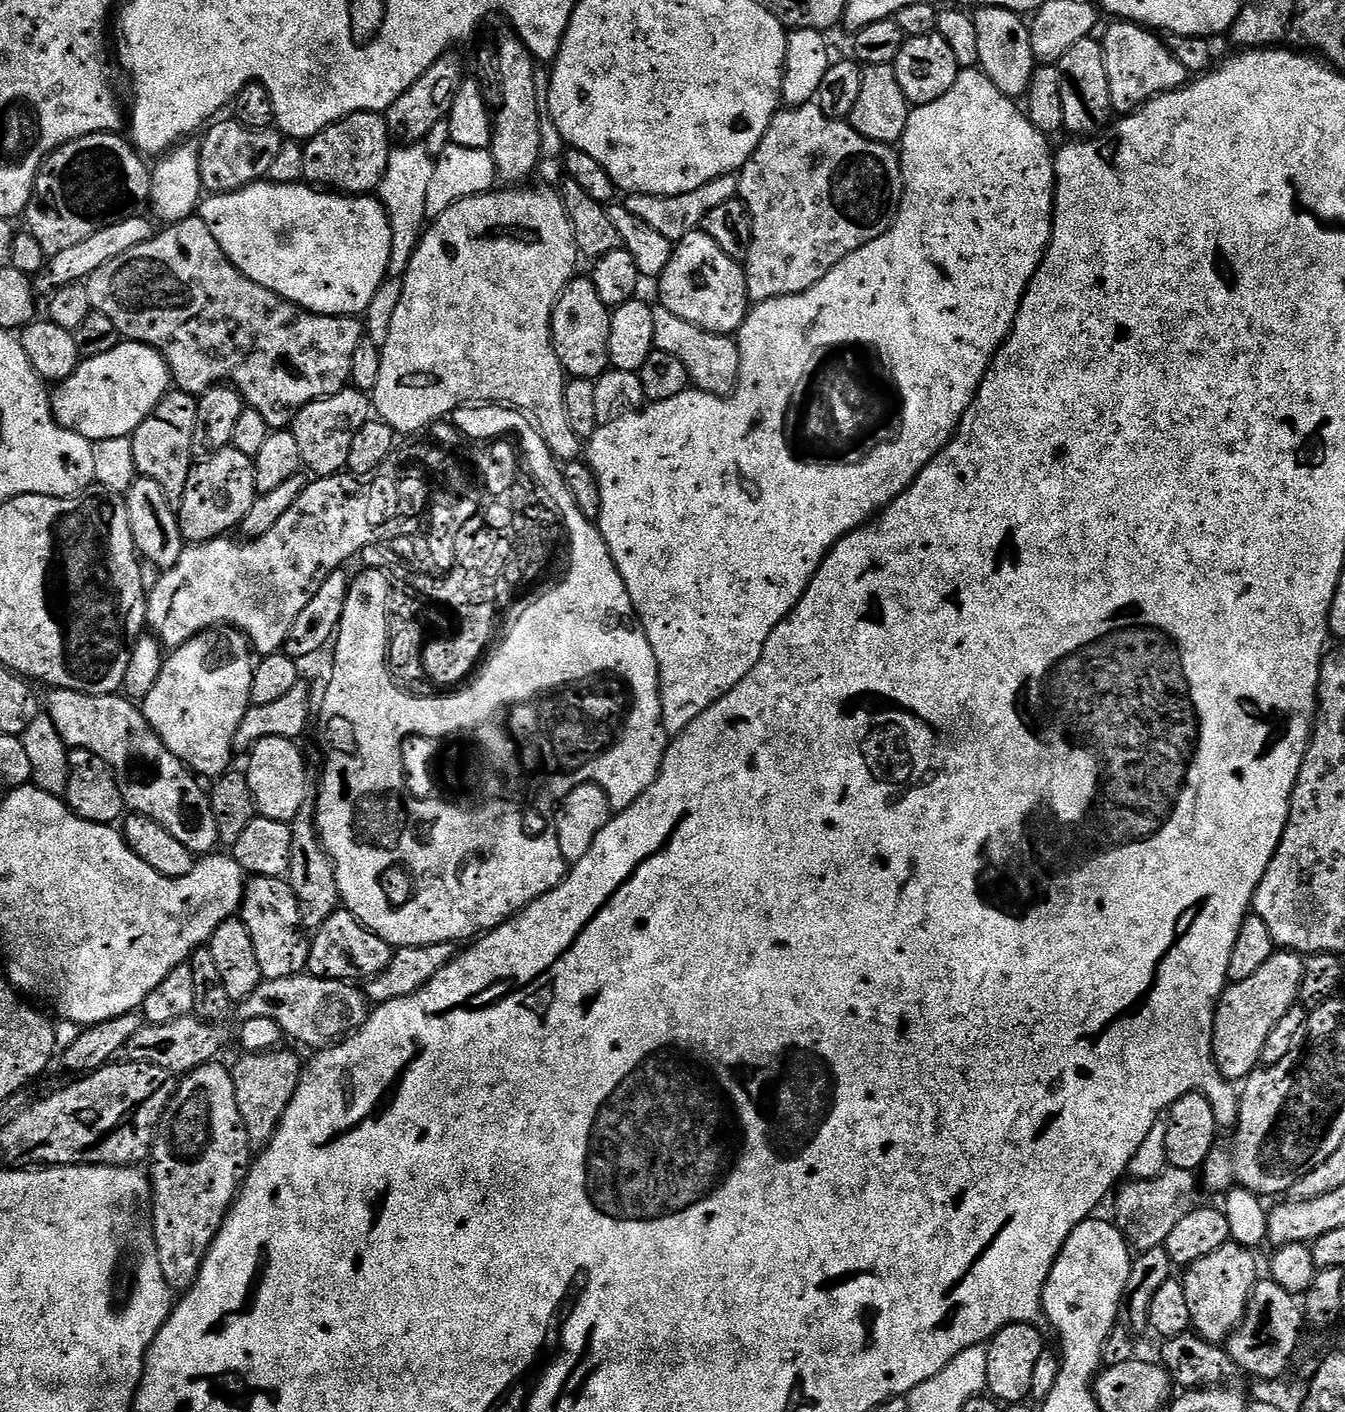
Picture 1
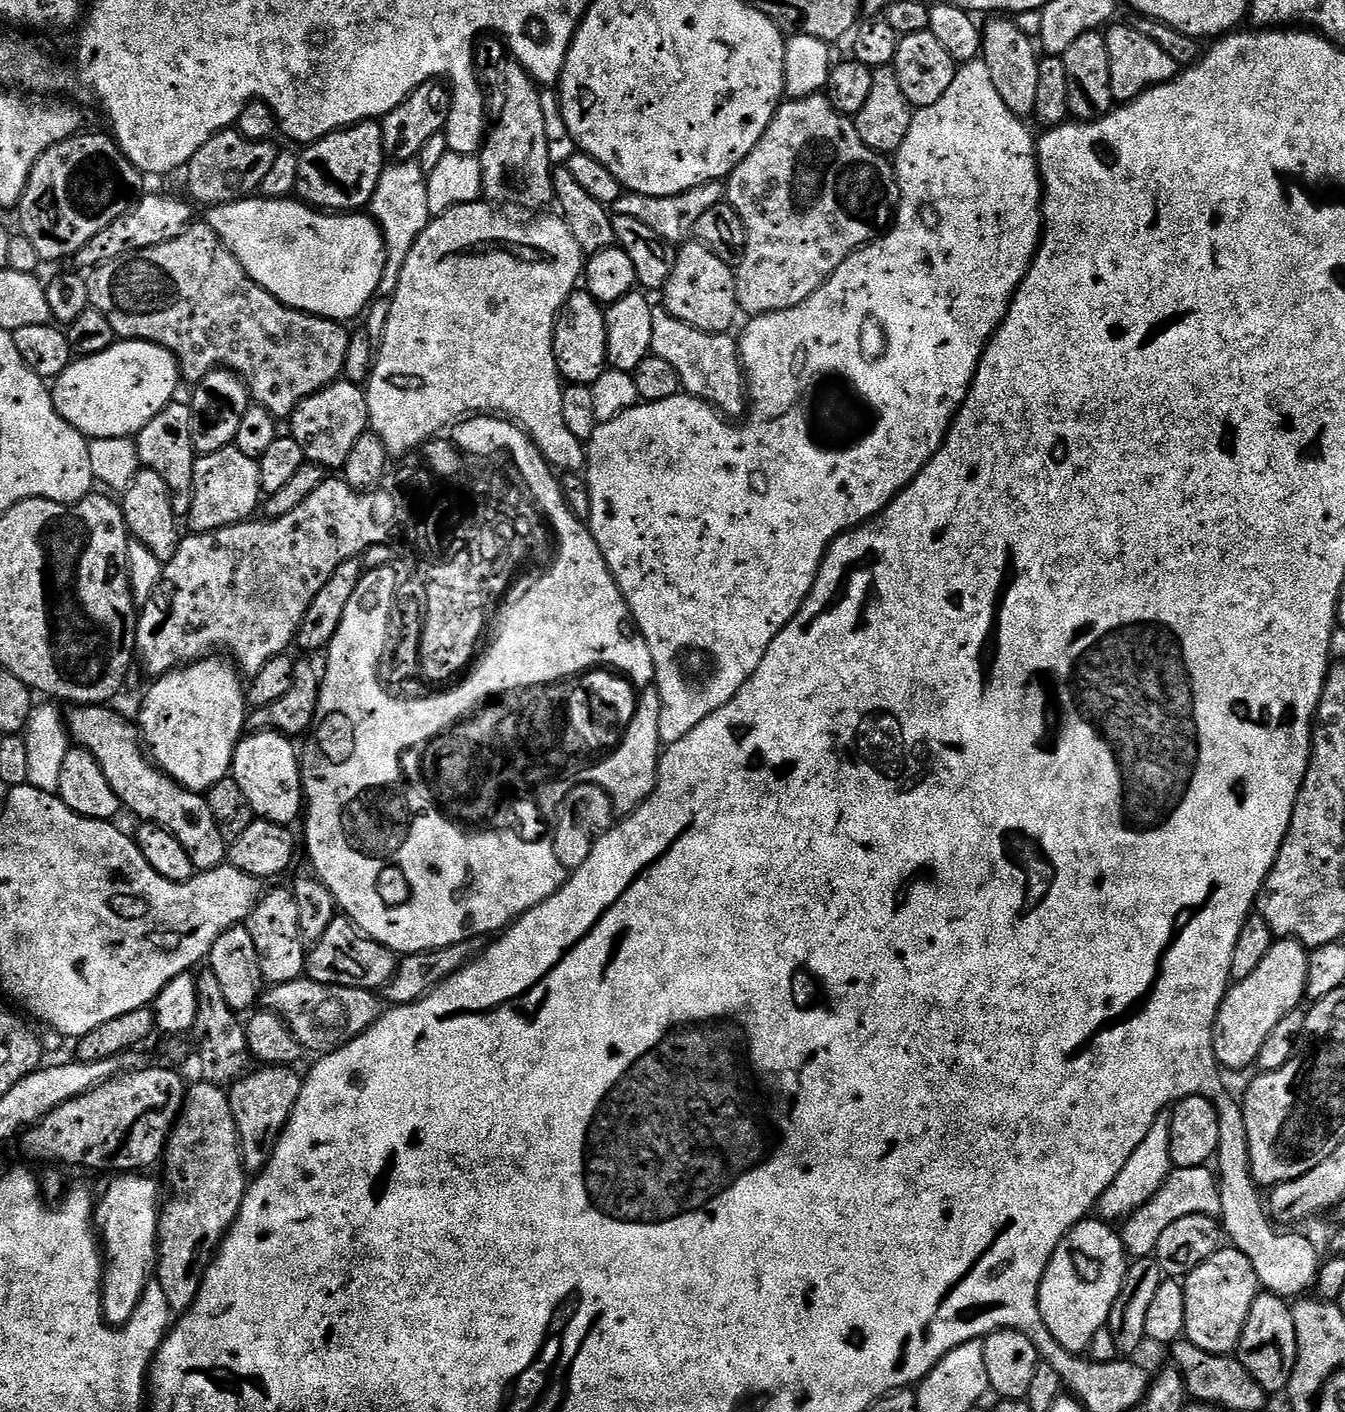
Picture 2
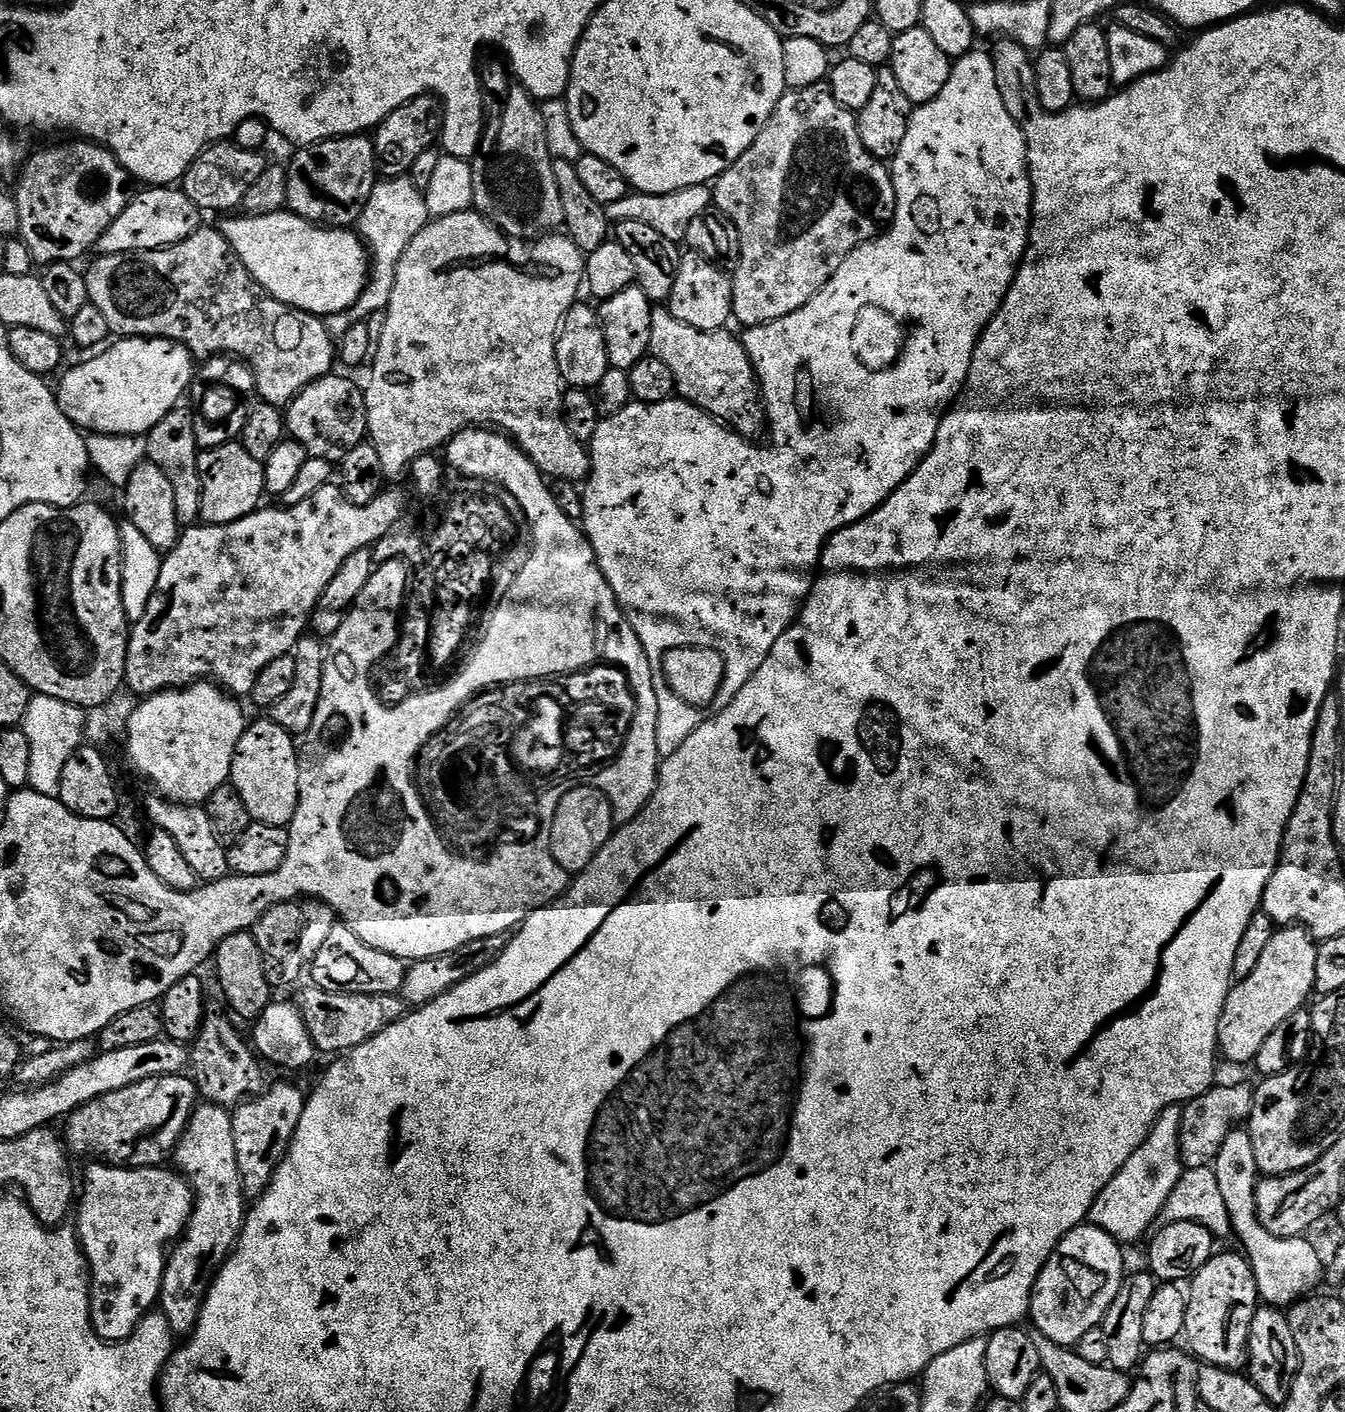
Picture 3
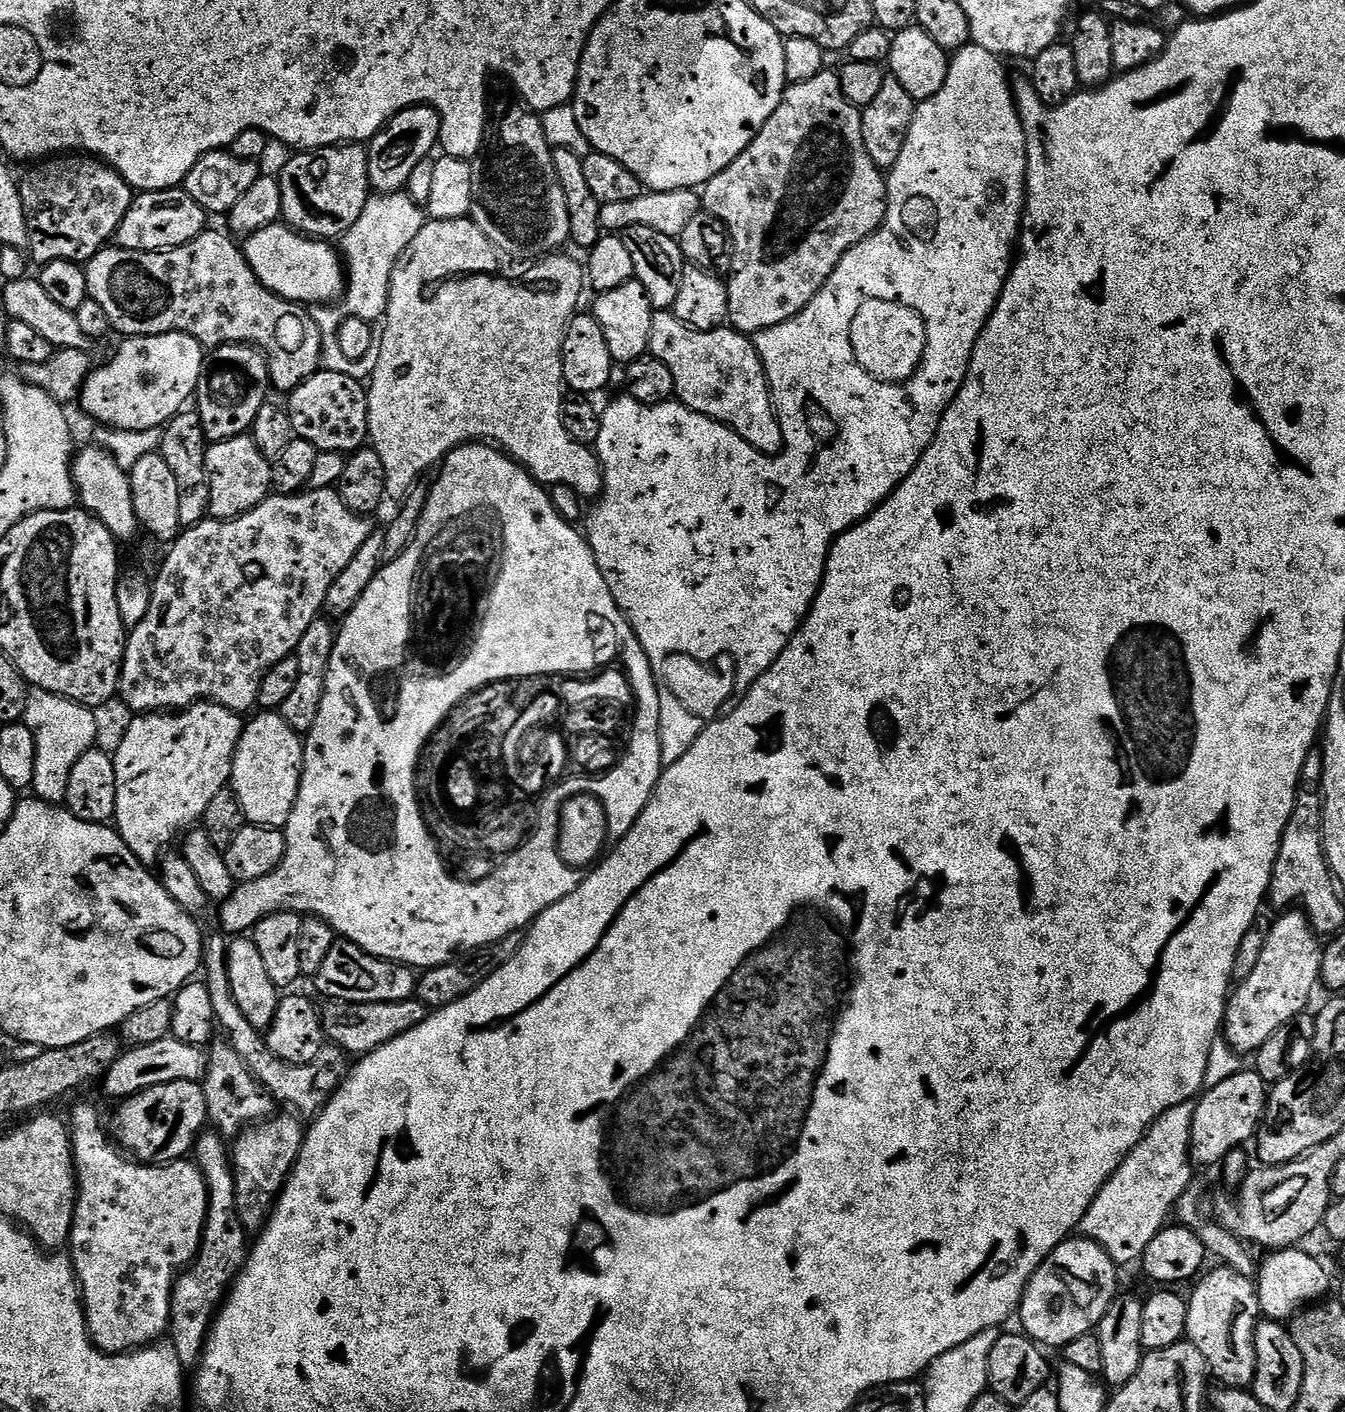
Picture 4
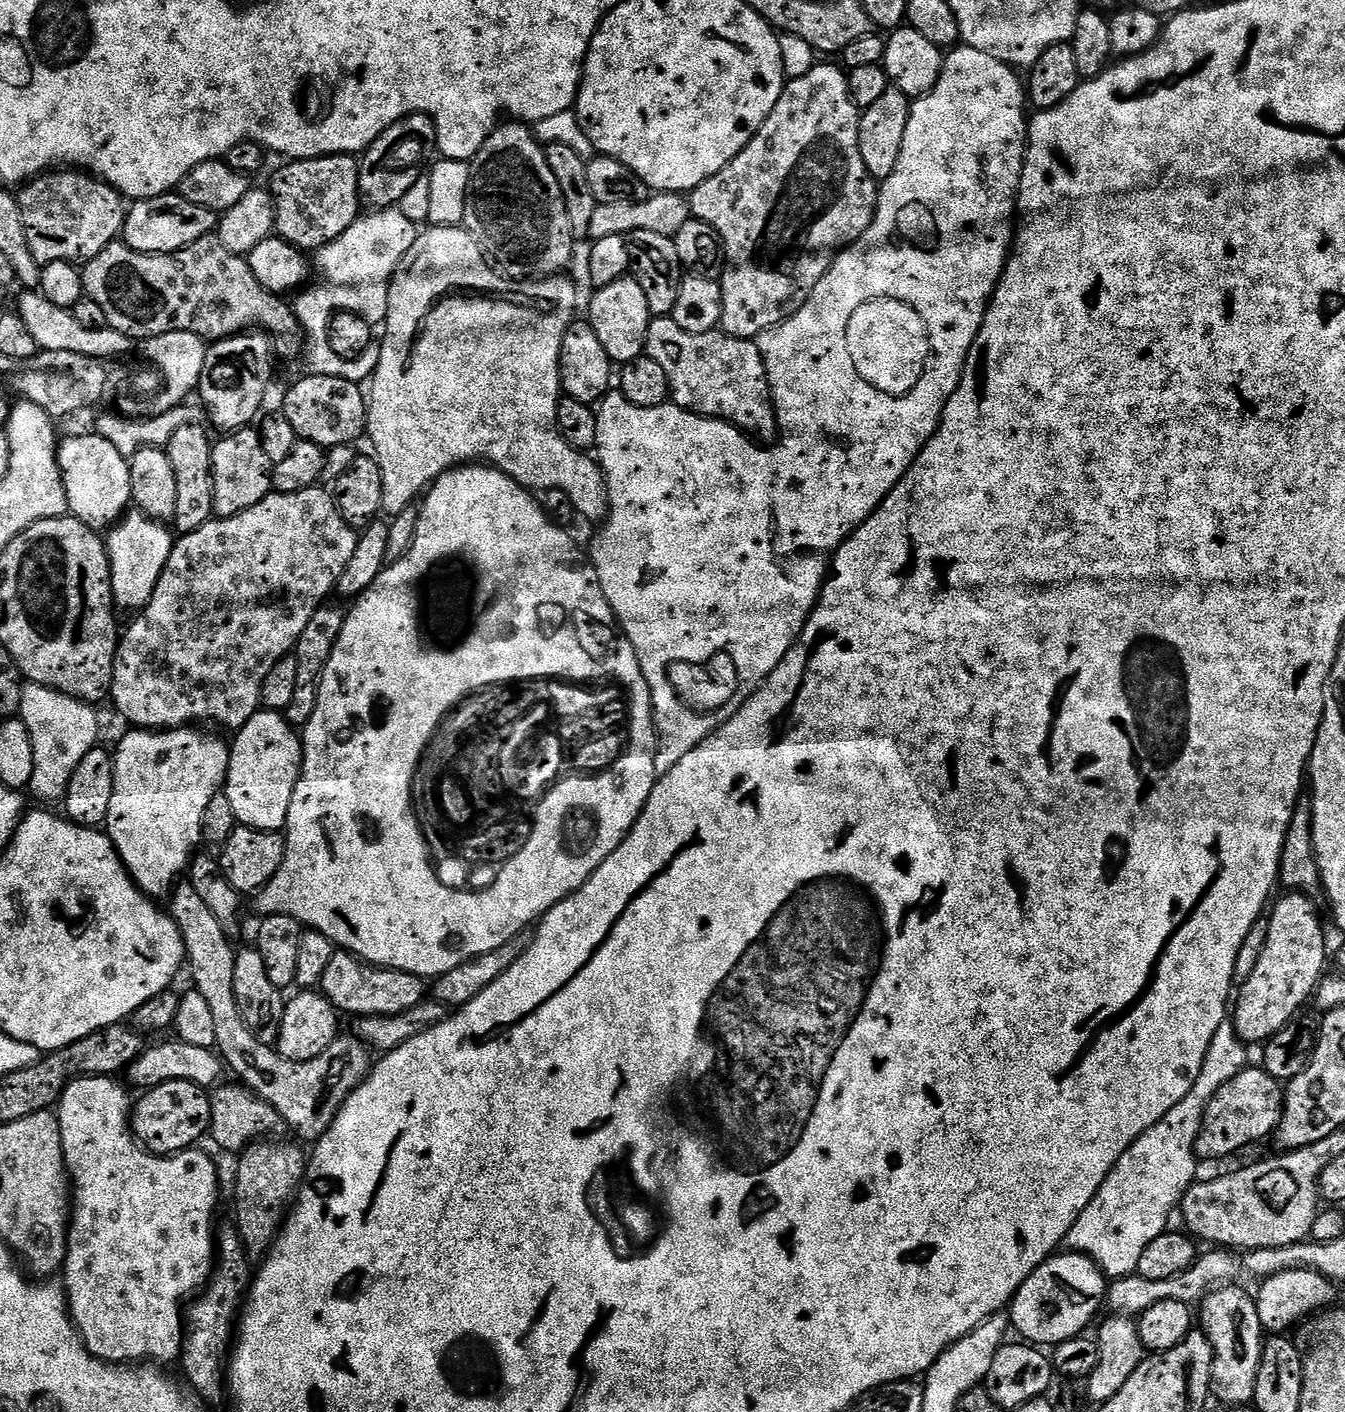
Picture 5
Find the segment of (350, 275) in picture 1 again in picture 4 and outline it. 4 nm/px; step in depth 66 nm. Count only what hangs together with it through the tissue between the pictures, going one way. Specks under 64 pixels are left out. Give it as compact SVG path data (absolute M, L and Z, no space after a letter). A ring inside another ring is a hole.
M277 222L247 237L242 247L254 274L271 292L284 300L312 306L317 302L335 301L346 288L346 272L341 257L338 252L336 257L335 250L328 244L331 243L320 238L309 238L287 224Z

